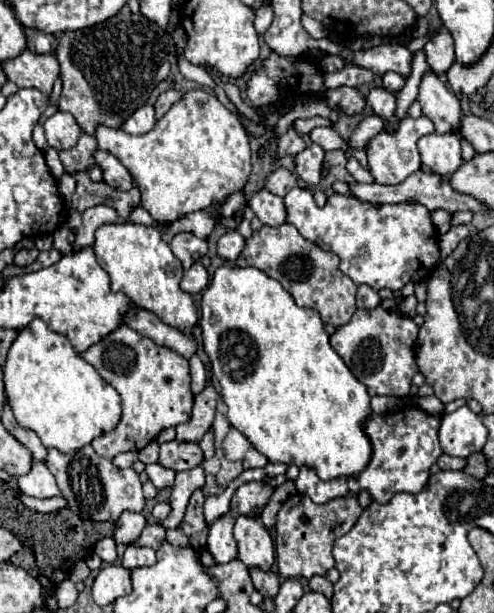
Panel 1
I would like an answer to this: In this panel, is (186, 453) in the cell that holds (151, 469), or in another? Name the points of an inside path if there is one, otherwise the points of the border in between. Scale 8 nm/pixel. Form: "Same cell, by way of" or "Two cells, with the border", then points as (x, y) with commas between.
Two cells, with the border (158, 462), (164, 467), (176, 470), (178, 473)

